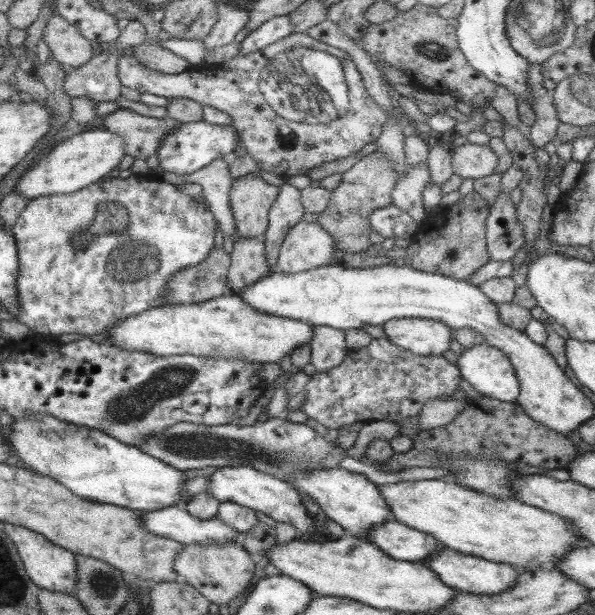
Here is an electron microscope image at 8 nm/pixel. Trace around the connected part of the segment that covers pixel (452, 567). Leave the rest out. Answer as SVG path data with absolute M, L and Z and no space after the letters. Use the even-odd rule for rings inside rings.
M444 548L432 555L423 563L436 573L445 585L459 591L469 591L477 595L493 595L503 593L506 589L511 589L516 584L519 570L509 564L500 564L494 561L487 561L480 557L467 555L454 549Z

